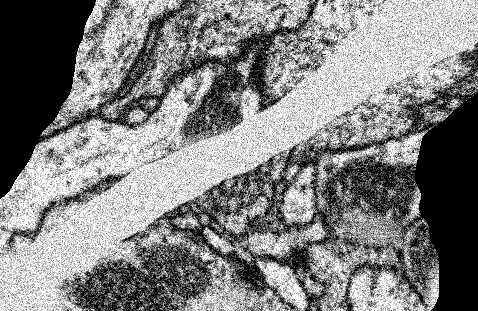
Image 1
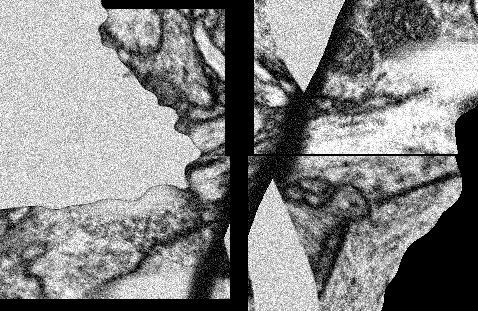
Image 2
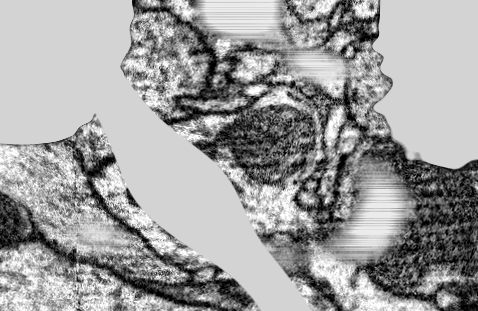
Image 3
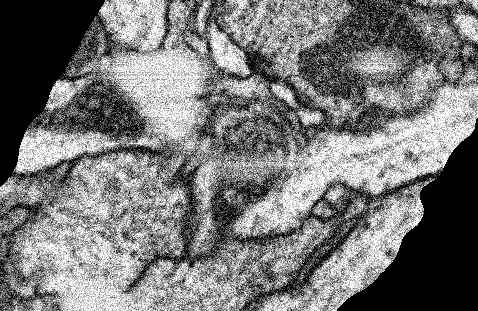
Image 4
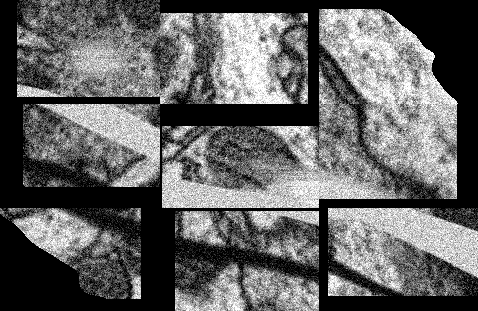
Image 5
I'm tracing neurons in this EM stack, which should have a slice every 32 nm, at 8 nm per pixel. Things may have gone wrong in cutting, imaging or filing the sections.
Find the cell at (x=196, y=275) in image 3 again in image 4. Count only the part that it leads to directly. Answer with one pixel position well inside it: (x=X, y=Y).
(x=323, y=209)

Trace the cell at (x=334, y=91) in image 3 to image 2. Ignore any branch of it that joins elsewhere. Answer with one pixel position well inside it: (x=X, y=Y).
(x=219, y=62)

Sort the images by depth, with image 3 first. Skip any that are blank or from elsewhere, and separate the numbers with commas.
3, 4, 1, 5, 2

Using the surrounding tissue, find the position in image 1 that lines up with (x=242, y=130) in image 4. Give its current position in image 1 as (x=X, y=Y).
(x=249, y=196)

